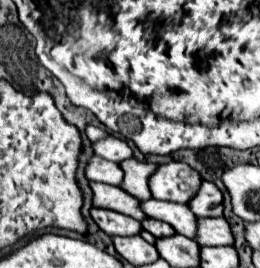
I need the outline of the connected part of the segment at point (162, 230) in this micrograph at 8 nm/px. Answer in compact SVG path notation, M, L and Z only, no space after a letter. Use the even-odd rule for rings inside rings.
M146 218L146 220L142 222L142 228L144 228L146 232L150 232L152 236L156 236L156 238L172 236L172 234L174 234L174 228L172 228L170 224L160 222L160 220L154 220L154 218Z

